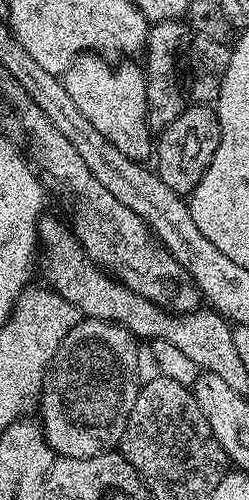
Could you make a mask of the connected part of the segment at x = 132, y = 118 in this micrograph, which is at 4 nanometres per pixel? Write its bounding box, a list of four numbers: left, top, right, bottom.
[61,55,153,163]

